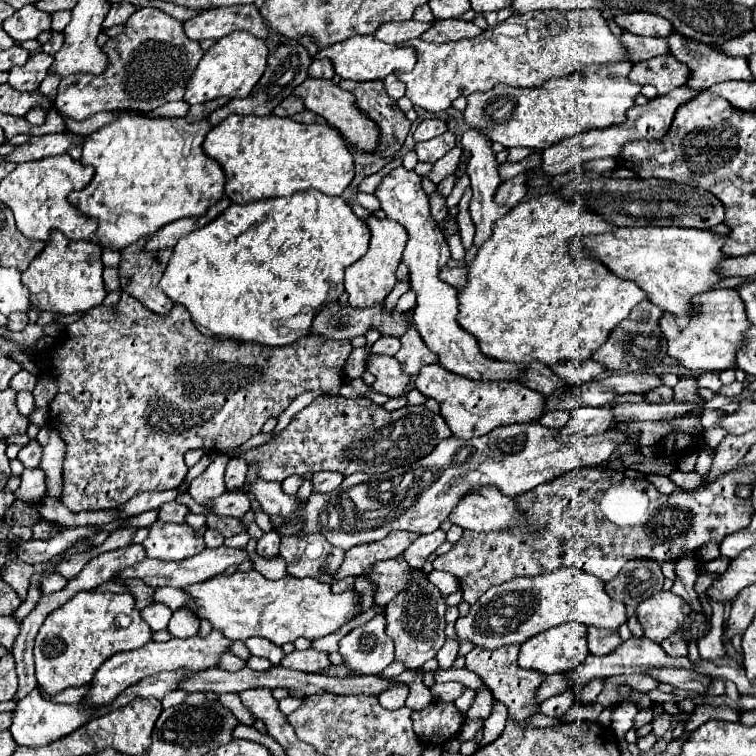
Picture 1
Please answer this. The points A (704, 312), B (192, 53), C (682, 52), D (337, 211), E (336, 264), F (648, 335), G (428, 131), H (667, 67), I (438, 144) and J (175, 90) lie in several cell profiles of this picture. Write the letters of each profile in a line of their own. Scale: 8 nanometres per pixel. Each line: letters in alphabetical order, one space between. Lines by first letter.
A
B J
C
D E
F
G
H
I

